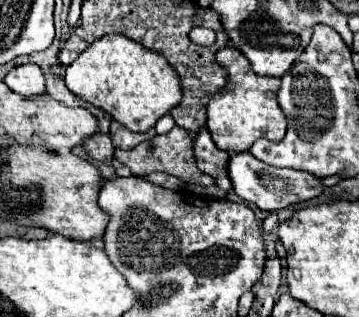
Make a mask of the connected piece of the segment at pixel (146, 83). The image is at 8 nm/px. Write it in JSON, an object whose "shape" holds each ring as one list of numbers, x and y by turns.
{"shape":[[119,33,105,35,85,49,85,53,67,67,65,85,81,99,105,109,133,133,145,133,155,127,157,119,181,101,181,81,167,59]]}

